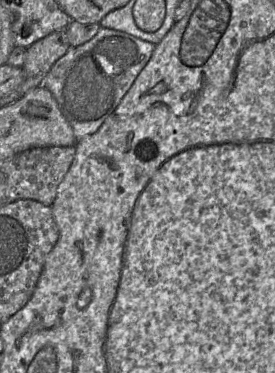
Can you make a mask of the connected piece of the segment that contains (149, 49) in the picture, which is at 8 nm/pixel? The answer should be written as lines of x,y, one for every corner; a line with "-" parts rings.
100,27
92,39
80,46
70,46
66,54
53,64
43,80
43,86
52,93
57,101
60,110
73,129
76,141
95,133
114,112
148,63
154,48
153,43
126,32

